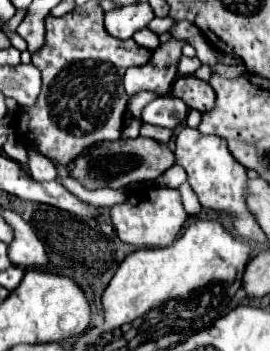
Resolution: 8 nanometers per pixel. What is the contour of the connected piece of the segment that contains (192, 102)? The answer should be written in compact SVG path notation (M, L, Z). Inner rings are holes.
M179 76L172 86L172 94L198 112L212 110L216 102L214 90L196 76Z

